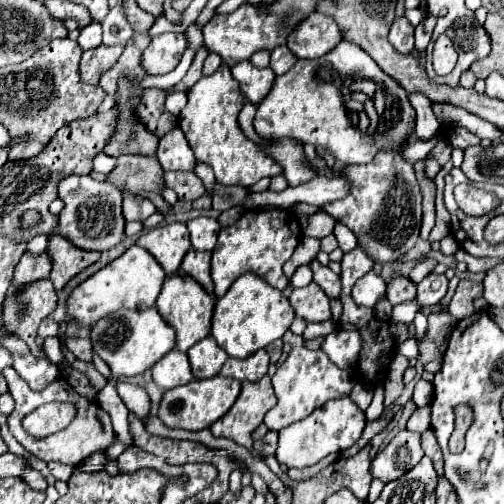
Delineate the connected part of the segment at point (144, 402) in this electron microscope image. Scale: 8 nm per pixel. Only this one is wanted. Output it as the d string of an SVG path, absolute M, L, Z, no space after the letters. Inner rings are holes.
M116 381L116 391L120 395L120 399L124 401L124 405L136 413L136 417L142 421L142 425L146 425L148 417L150 417L150 397L148 393L138 387L138 385L130 385L124 381Z

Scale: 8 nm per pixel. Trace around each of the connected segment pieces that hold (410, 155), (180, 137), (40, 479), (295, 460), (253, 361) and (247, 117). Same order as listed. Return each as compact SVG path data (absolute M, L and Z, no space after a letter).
M434 137L429 141L423 142L417 140L405 146L403 157L406 161L414 164L420 159L424 159L426 155L435 147L437 139Z
M176 125L172 131L168 131L168 135L164 135L158 143L158 151L156 157L162 165L164 171L192 171L194 167L194 153L184 137L184 133L180 131L180 127Z
M28 467L28 471L24 473L24 479L26 479L26 483L28 483L34 491L46 491L46 487L48 487L44 475L42 475L40 471L32 469L32 467Z
M350 397L328 401L326 405L310 413L306 419L296 421L294 425L288 425L286 429L280 431L276 459L284 463L288 469L290 467L310 467L330 453L340 453L352 447L360 439L364 425L366 425L364 411Z
M260 349L246 359L228 359L220 373L238 381L260 381L268 373L268 353Z
M244 103L242 111L240 111L240 115L238 115L238 123L240 123L240 127L242 127L244 135L246 135L246 137L248 137L250 141L253 141L254 143L259 145L268 142L275 142L276 139L267 140L256 135L254 127L252 127L252 121L254 121L254 111L256 111L256 107L254 107L252 103Z

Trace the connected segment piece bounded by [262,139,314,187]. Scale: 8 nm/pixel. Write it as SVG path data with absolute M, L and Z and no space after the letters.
M280 139L276 145L262 149L268 151L282 165L284 177L288 179L290 187L306 183L314 177L314 171L310 171L310 167L304 167L304 147L294 139Z

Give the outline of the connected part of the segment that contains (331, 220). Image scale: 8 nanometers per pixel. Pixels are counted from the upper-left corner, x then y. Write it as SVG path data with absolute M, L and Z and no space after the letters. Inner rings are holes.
M318 211L318 213L314 213L308 219L308 229L304 231L304 235L306 237L318 237L318 239L322 239L322 237L326 237L326 235L330 235L334 231L336 223L338 223L336 217Z

